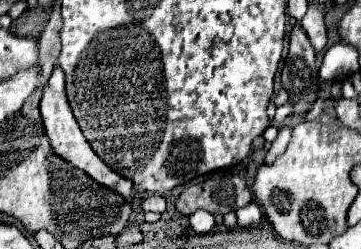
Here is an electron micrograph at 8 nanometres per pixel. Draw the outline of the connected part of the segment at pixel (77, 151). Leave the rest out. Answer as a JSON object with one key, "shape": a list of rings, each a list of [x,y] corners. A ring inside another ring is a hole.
{"shape":[[[56,65],[54,71],[52,71],[52,77],[48,81],[48,85],[44,87],[44,93],[42,93],[42,101],[40,101],[40,115],[42,115],[42,121],[44,121],[44,129],[46,129],[46,135],[50,137],[50,143],[56,151],[56,155],[60,155],[62,159],[66,159],[68,163],[72,163],[74,167],[82,169],[86,175],[90,175],[92,179],[96,179],[100,185],[106,185],[114,191],[118,191],[124,199],[130,199],[132,195],[132,181],[120,177],[118,173],[114,173],[90,147],[90,143],[86,141],[86,137],[82,135],[74,115],[72,115],[72,109],[68,105],[68,97],[66,97],[66,79],[64,79],[64,71]]]}

